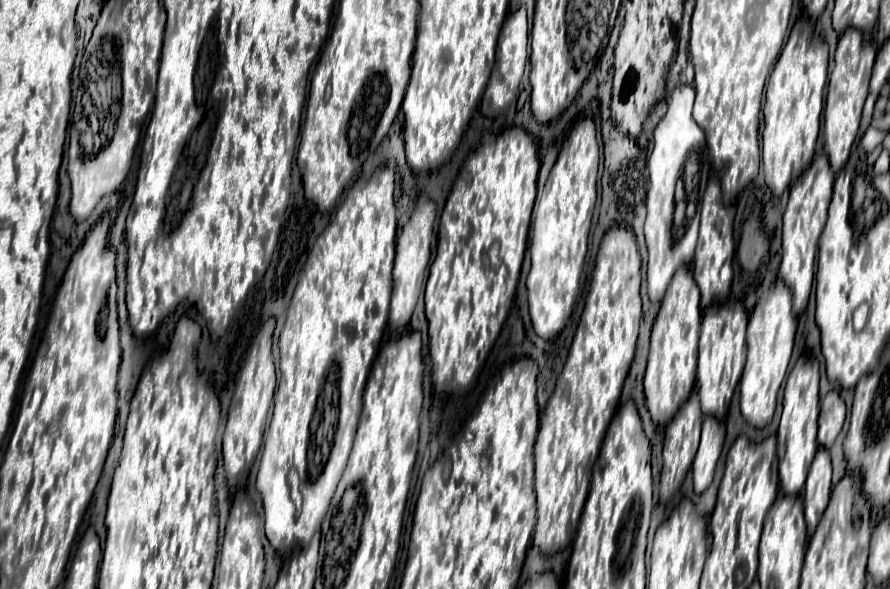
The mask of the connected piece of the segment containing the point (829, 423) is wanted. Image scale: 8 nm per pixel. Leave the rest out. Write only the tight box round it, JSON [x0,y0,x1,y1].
[817,392,845,448]

